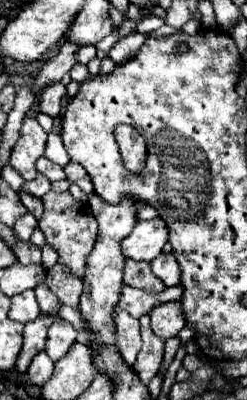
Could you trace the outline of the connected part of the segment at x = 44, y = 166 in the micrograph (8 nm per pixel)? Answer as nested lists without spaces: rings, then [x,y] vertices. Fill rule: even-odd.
[[[40,157],[40,159],[36,161],[36,169],[38,169],[38,171],[46,177],[46,179],[50,179],[50,181],[60,181],[60,179],[66,179],[64,169],[62,169],[60,165],[52,163],[48,157]]]

